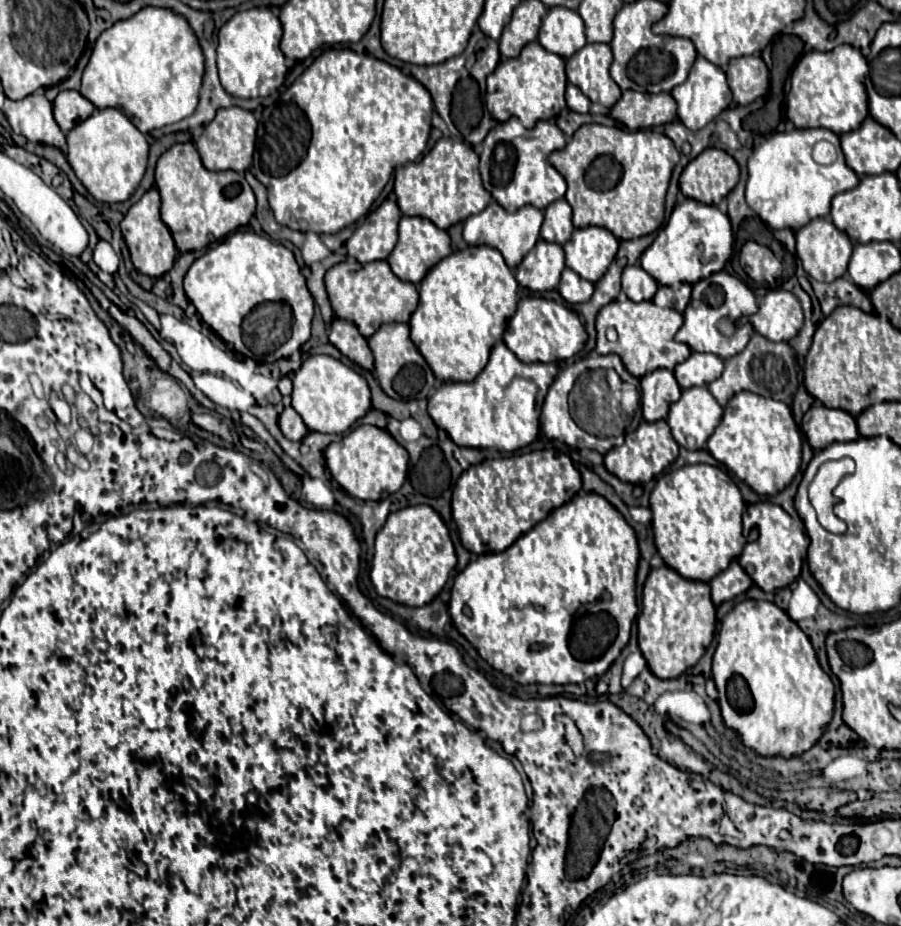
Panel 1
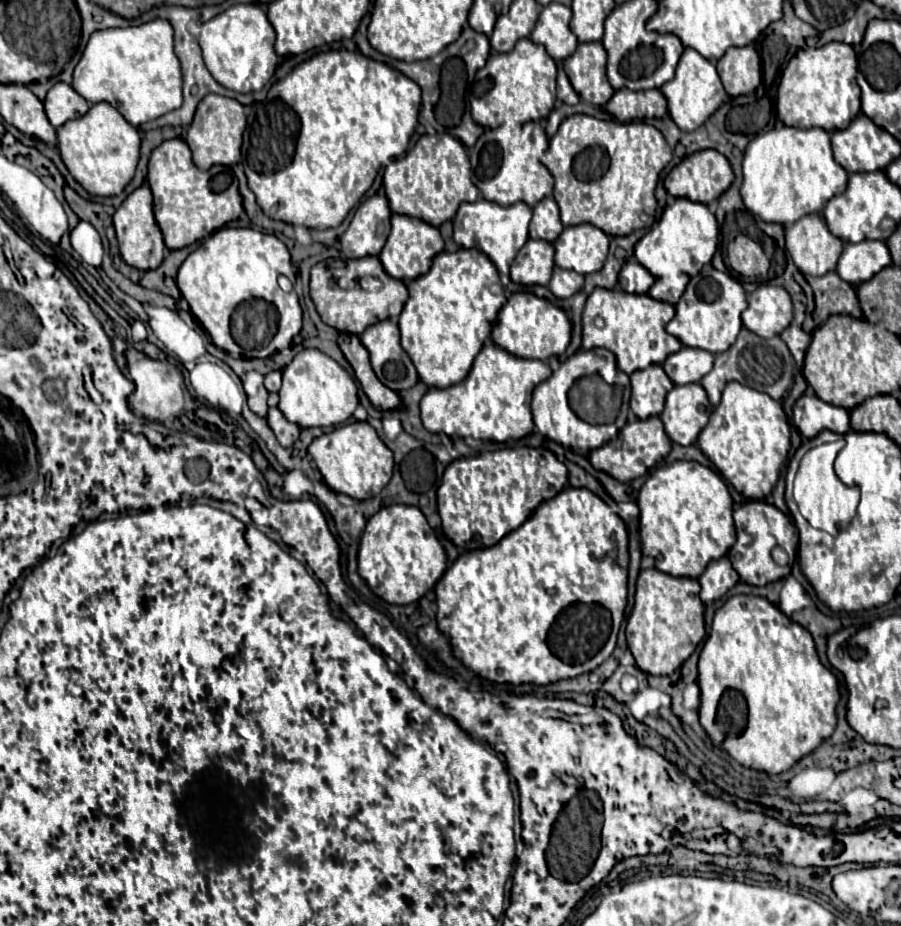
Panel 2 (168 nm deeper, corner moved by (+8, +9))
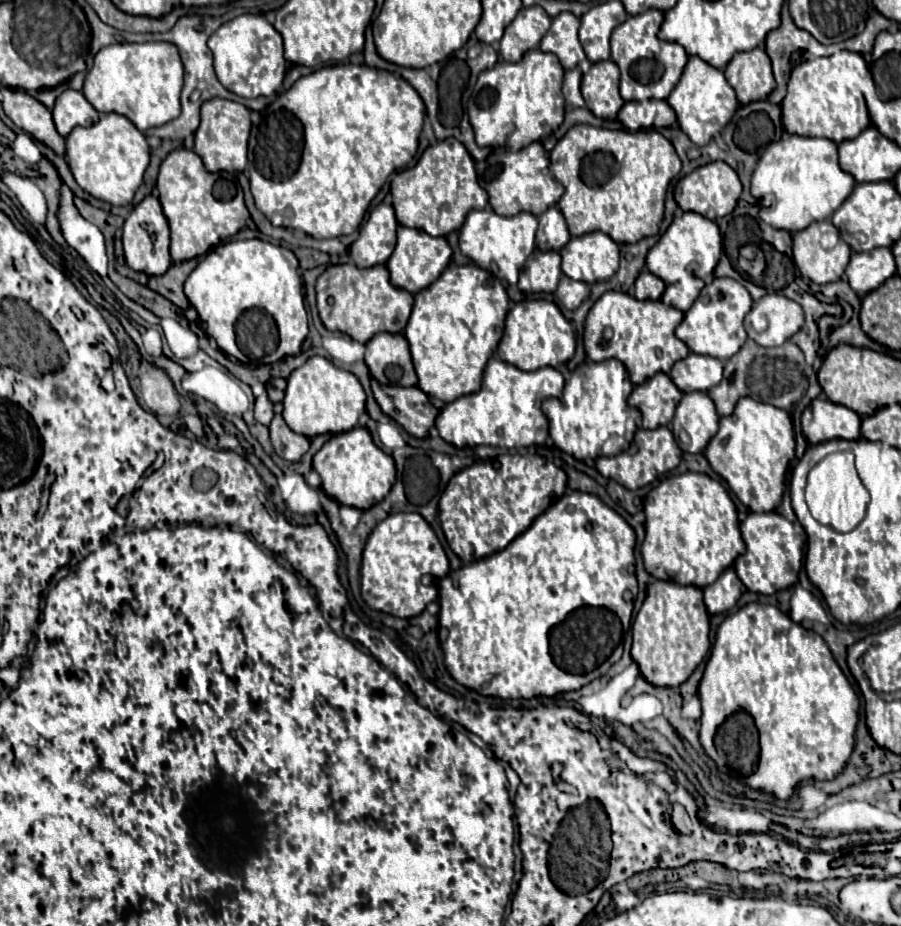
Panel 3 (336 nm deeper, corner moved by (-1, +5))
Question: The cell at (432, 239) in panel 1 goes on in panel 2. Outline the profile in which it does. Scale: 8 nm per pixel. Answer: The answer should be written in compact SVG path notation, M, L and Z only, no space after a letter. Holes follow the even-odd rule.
M393 214L391 216L391 234L379 254L379 260L391 278L409 282L417 276L423 276L425 272L429 272L433 256L437 256L441 250L443 250L443 238L437 228L433 228L431 224L425 224L423 220L411 218L411 216Z

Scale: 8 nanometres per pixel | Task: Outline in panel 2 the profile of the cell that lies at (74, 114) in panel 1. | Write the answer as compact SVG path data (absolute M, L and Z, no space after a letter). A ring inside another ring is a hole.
M57 82L45 98L45 112L49 122L59 128L63 126L67 120L79 118L89 110L89 102L79 96L69 84L65 82Z

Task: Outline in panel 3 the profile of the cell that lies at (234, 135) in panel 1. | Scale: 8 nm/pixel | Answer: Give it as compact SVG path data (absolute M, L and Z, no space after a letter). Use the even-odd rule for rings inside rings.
M212 98L202 104L202 122L196 130L194 152L202 158L208 172L242 172L246 168L250 136L250 110L238 102Z

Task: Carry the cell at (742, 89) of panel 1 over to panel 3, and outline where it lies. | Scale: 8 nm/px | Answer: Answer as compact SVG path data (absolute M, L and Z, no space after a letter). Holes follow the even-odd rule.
M762 48L750 52L738 52L724 70L726 80L734 88L740 104L750 104L756 100L766 100L774 90L774 76L770 58Z

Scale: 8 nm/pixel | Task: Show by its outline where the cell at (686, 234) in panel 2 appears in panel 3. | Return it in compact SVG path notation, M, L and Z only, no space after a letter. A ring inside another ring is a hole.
M684 212L682 216L676 216L672 220L666 234L658 240L654 248L650 248L646 256L646 268L654 272L658 278L662 278L666 284L678 282L688 274L706 278L710 272L714 272L720 254L722 254L722 236L716 222L698 212Z

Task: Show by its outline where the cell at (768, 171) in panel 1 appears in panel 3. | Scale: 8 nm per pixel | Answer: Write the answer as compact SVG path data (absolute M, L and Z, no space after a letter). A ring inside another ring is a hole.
M782 134L780 140L768 144L766 150L762 152L758 166L754 168L754 174L751 177L750 191L752 196L760 202L760 206L766 206L766 208L760 208L760 218L766 224L778 230L798 232L816 220L832 218L832 214L840 208L840 204L854 190L854 184L856 184L854 176L844 172L838 164L836 142L828 138L806 138L806 136L796 136L796 134Z

